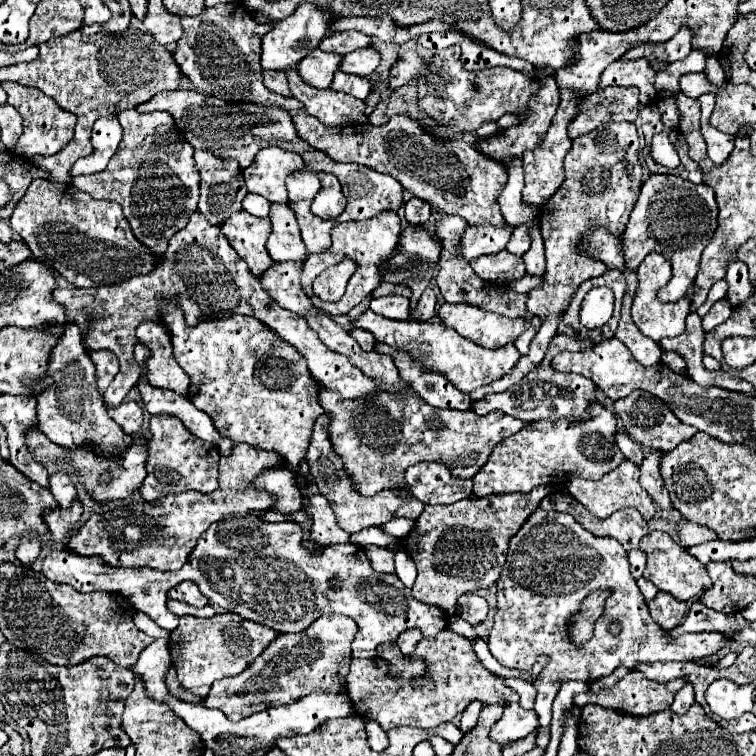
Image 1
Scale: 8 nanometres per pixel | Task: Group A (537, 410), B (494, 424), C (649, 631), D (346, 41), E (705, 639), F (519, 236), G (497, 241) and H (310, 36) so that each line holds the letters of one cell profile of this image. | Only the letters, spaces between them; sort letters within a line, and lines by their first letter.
A
B
C E
D
F
G
H

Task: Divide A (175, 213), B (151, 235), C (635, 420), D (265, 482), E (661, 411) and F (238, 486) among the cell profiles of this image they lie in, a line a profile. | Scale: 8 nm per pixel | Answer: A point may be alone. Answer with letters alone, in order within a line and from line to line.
A B
C E
D
F

